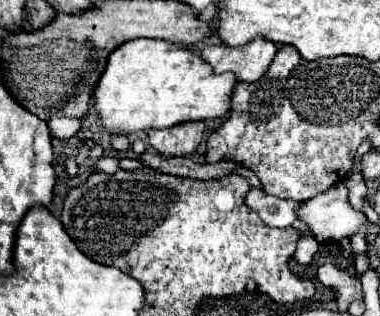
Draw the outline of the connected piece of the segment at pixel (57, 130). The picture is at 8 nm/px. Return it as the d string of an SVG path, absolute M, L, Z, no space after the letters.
M50 118L48 120L48 128L52 132L52 136L56 138L70 138L80 130L80 120L78 118Z

